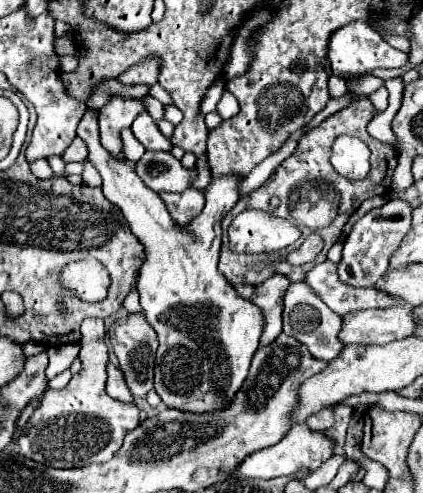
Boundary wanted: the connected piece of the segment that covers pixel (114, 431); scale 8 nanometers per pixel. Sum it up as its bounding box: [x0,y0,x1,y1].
[17,318,139,468]

